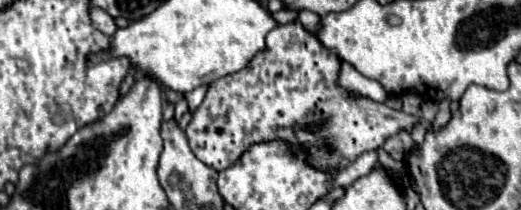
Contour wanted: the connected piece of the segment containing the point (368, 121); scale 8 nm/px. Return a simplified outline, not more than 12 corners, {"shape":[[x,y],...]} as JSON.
{"shape":[[300,21],[210,83],[186,127],[214,171],[252,143],[344,169],[416,115],[336,87]]}

